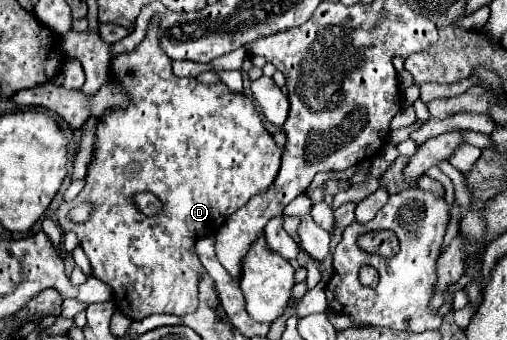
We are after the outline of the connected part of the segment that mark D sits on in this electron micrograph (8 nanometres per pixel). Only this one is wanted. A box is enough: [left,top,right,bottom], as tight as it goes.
[57,27,285,321]

